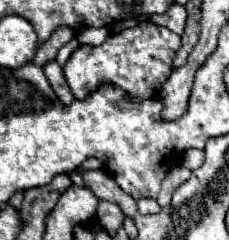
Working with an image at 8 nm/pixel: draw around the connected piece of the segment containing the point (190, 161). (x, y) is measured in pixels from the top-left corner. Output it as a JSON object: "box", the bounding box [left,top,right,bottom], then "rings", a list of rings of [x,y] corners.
{"box":[181,149,205,169],"rings":[[[189,149],[189,151],[183,155],[181,165],[187,167],[187,169],[197,169],[197,167],[203,163],[203,159],[205,159],[205,153],[203,153],[203,151],[199,151],[199,149]]]}

